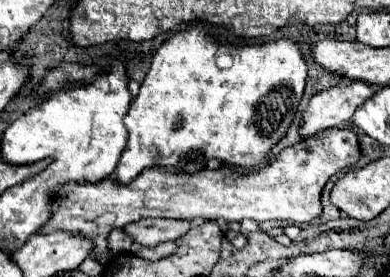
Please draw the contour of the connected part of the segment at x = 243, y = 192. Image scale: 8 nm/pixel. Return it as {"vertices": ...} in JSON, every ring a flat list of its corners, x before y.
{"vertices":[[344,125,344,127,340,127,340,129,326,129,326,131,322,131,322,133,316,133,316,135,308,137,308,139,304,139,304,141,292,145,292,147,286,147,286,149,280,151,274,159,270,159,270,163,268,163,266,167,262,167,262,169,256,169,256,171,244,171,244,173,242,173,242,171,238,171,238,169,232,167,232,177,230,177,230,165,222,165,220,169,208,169,208,167,206,167,206,169,200,169,200,171,194,171,194,173,176,171,174,167,150,167,150,169,142,171,142,175,138,175,138,177,136,177,132,183,128,183,128,185,118,185,116,181,112,181,112,177,102,179,102,181,98,181,98,183,74,183,74,181,70,181,70,183,64,183,64,185,60,187,58,193,54,193,54,209,52,209,52,217,46,221,46,225,44,225,38,233,68,231,68,233,72,233,72,235,84,235,84,237,88,237,88,239,94,241,94,249,92,249,92,253,96,253,96,255,100,255,102,259,106,259,106,257,110,257,108,233,110,233,112,229,124,227,124,225,128,225,128,223,134,223,134,221,138,221,138,219,142,219,142,217,170,217,170,219,196,219,196,217,202,217,202,219,226,219,226,221,242,221,242,219,270,221,270,219,280,219,280,221,284,221,284,223,304,225,304,223,310,223,312,219,316,219,316,217,322,213,320,193,322,193,322,187,326,185,326,181,328,181,334,173,338,173,338,171,342,171,342,169,354,165,358,159,360,159,360,141,358,141,358,135,356,135,356,131,354,131,352,125]]}

